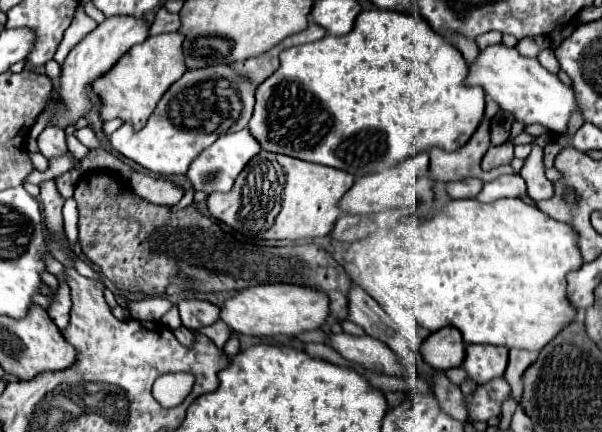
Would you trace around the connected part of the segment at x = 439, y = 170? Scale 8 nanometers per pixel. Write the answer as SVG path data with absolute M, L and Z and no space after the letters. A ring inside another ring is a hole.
M484 120L472 134L472 138L456 152L444 152L438 148L430 150L428 178L432 182L454 182L464 178L480 178L482 182L494 180L500 176L498 168L490 172L484 172L480 168L480 160L488 148L490 148L490 132L488 132L488 120Z

